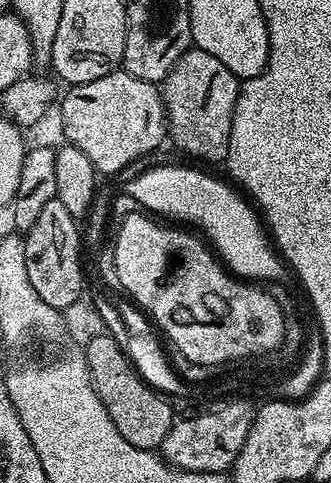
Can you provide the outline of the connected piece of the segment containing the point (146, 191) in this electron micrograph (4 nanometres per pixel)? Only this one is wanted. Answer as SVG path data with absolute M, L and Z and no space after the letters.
M158 166L132 179L128 194L149 213L164 214L200 228L220 260L237 277L269 282L281 281L287 275L287 267L273 248L253 205L220 179L186 166Z

